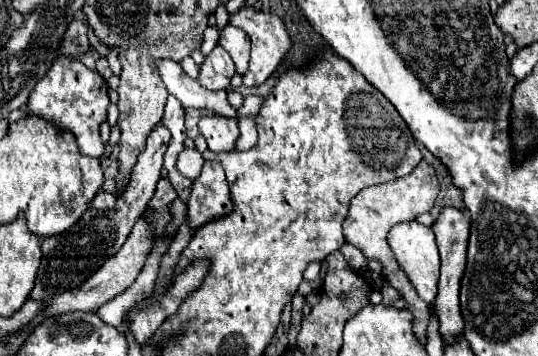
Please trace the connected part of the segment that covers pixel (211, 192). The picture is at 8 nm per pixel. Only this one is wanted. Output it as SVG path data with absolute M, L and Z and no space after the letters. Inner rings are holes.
M205 162L203 172L193 180L191 196L187 202L187 224L195 232L207 222L227 216L231 208L231 190L219 162Z

